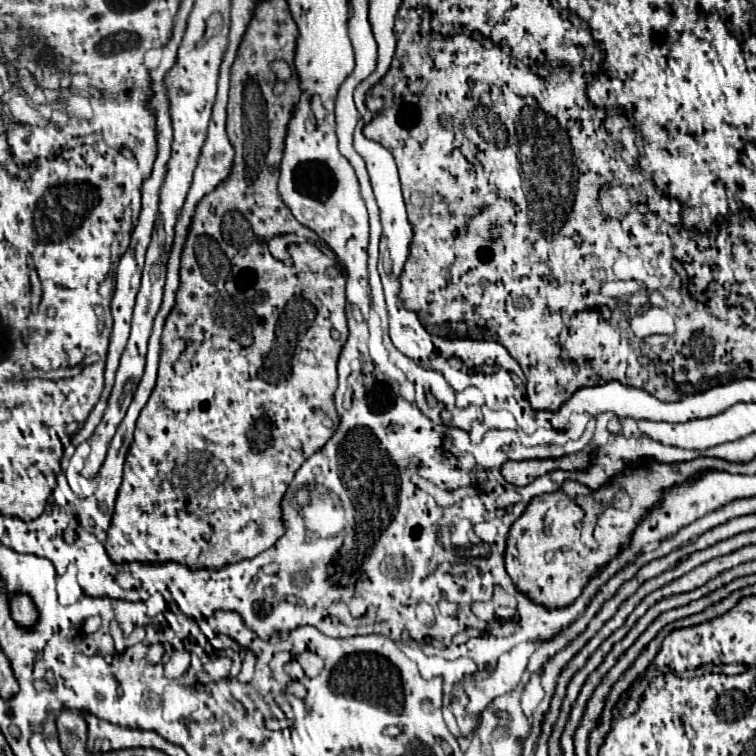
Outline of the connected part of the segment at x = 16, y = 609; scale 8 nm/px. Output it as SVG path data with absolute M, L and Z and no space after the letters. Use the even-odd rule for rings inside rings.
M16 595L12 597L12 617L16 623L24 623L24 627L32 627L36 623L36 607L28 595Z

